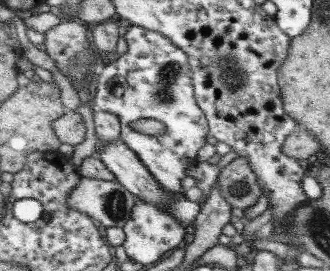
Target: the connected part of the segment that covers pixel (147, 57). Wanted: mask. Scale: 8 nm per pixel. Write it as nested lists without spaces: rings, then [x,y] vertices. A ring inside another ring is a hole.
[[[131,25],[124,38],[127,51],[100,74],[92,97],[93,109],[118,116],[121,139],[154,176],[156,184],[168,194],[183,194],[180,180],[186,178],[186,168],[197,163],[197,152],[209,134],[204,113],[194,99],[188,55],[165,35],[145,27]],[[142,118],[160,122],[164,126],[162,134],[142,134],[130,128],[132,122]]]

